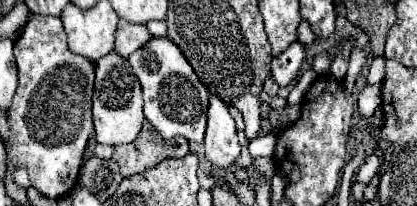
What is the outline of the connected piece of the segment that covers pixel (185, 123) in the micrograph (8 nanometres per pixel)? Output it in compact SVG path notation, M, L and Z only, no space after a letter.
M152 36L148 44L128 56L128 62L142 84L144 116L162 134L162 138L174 138L180 134L188 140L202 142L206 130L208 90L198 80L180 48L168 38Z

